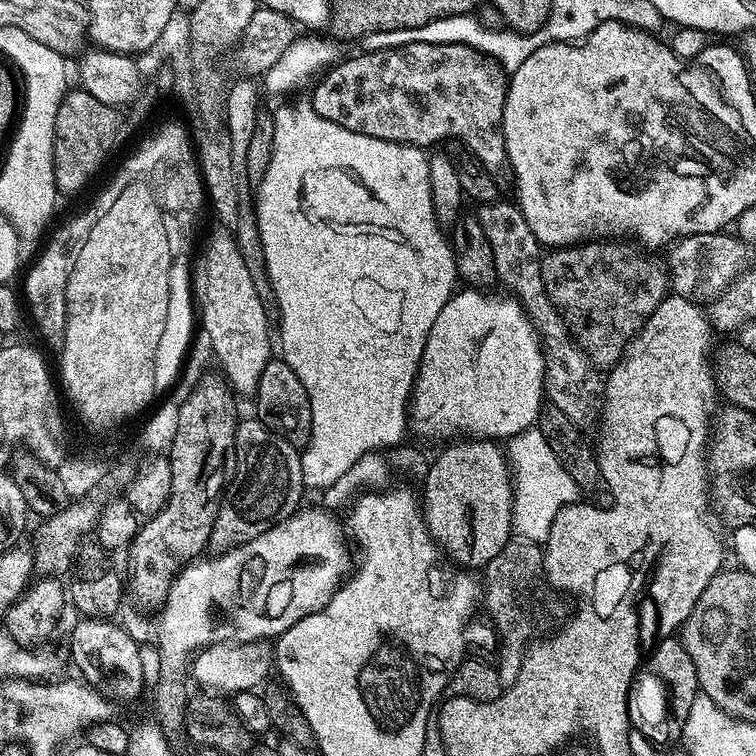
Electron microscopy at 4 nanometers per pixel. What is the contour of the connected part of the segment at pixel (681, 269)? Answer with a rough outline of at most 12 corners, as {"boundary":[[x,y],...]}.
{"boundary":[[727,231],[675,241],[679,295],[711,301],[745,271],[749,245]]}

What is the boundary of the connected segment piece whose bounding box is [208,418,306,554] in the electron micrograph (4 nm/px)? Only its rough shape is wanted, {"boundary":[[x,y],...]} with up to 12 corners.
{"boundary":[[236,426],[234,471],[208,539],[219,554],[296,515],[297,448]]}

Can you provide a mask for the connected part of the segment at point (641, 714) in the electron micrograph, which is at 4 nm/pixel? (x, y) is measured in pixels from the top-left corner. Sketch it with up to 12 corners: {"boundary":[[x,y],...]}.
{"boundary":[[683,639],[664,640],[628,690],[648,740],[679,737],[700,683]]}

